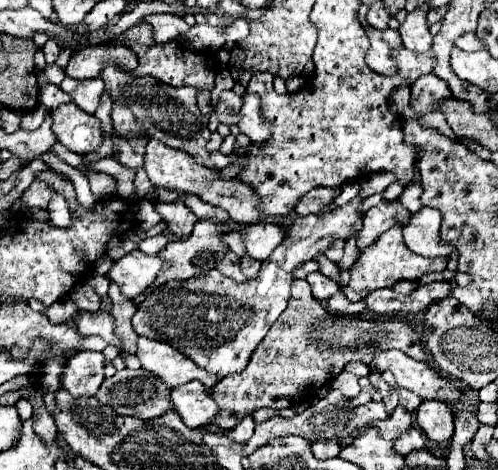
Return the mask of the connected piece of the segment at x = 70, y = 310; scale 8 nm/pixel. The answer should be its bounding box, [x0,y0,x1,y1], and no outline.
[28,298,78,324]

